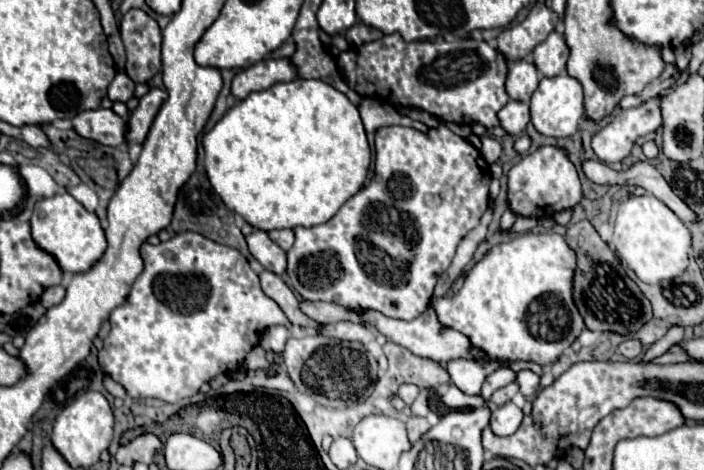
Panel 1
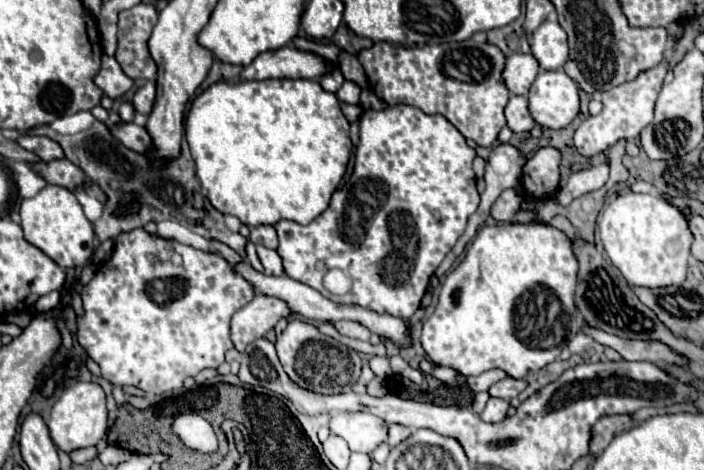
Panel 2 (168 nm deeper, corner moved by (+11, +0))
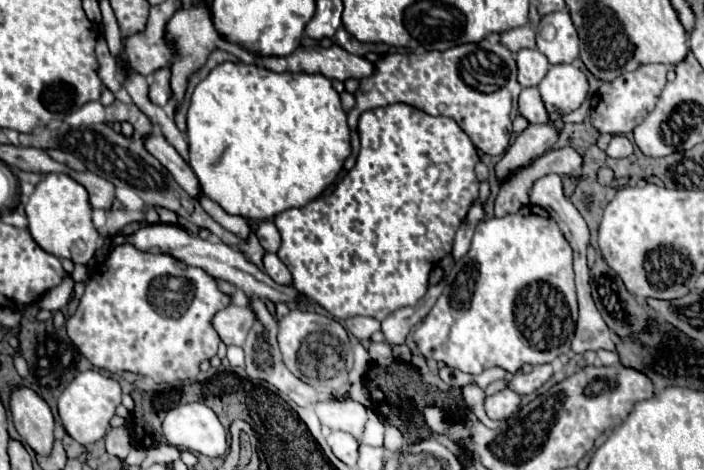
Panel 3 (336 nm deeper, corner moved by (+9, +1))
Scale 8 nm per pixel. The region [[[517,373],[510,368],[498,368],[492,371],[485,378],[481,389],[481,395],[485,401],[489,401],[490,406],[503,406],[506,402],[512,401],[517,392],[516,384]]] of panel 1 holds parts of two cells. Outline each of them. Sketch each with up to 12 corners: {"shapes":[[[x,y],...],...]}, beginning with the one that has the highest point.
{"shapes":[[[498,368],[485,378],[481,395],[489,401],[495,390],[515,382],[517,373]],[[516,381],[495,390],[490,406],[512,401],[519,387]]]}

